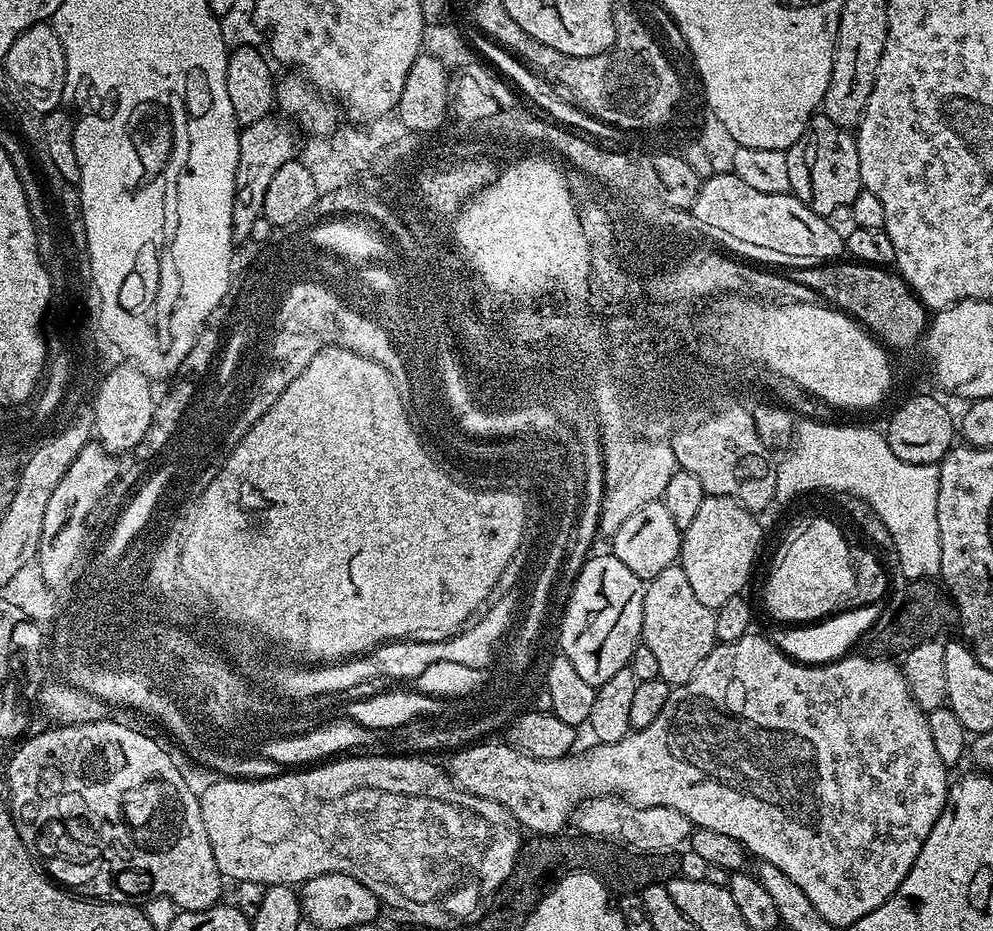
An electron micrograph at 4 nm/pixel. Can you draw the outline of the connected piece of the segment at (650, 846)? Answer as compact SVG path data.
M593 796L580 802L574 813L575 831L585 836L593 836L599 840L612 840L645 854L668 854L680 843L691 837L694 826L686 818L686 814L678 814L678 810L670 810L662 806L640 808L618 796Z

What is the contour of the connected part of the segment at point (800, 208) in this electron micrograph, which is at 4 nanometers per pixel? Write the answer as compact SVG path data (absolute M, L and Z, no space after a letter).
M734 171L716 172L705 179L690 211L694 218L698 218L698 222L702 222L704 228L716 236L718 242L730 246L732 253L748 262L761 260L764 264L784 264L785 269L809 268L815 264L839 261L846 252L845 237L842 232L840 236L839 230L831 224L833 221L829 217L814 214L814 210L810 210L810 206L800 201L795 194L759 193L736 176Z

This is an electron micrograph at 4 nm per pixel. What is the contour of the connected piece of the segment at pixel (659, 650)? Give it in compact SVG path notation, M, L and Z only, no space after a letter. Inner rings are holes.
M677 562L666 566L653 580L644 585L644 601L642 602L642 643L650 646L656 656L660 679L667 684L677 685L690 682L692 675L706 662L710 650L718 641L714 622L716 613L713 609L702 606L690 587L686 578L686 570Z

